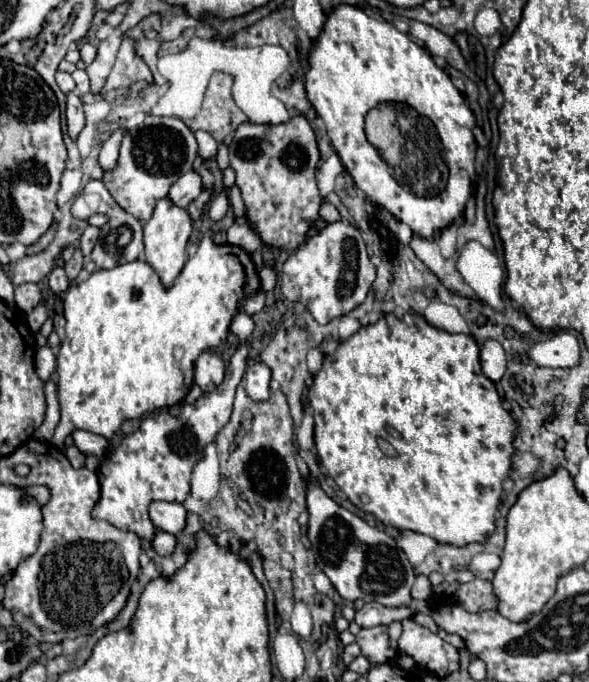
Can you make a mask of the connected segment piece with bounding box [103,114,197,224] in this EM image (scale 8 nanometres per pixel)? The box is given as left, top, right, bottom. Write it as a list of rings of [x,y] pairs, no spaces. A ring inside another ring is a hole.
[[[147,114],[139,128],[131,128],[125,132],[117,166],[103,174],[103,184],[117,200],[117,204],[143,224],[151,218],[155,204],[167,196],[171,184],[181,174],[193,168],[195,156],[197,142],[183,120],[173,116],[169,118]]]

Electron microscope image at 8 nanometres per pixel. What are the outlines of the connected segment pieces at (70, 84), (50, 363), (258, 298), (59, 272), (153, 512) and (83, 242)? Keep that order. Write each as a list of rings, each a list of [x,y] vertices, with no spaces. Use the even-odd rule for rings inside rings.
[[[57,72],[57,84],[59,88],[67,94],[67,92],[73,92],[75,90],[75,80],[69,72]]]
[[[43,346],[43,348],[37,350],[35,356],[37,356],[35,358],[37,374],[39,374],[39,378],[43,382],[47,382],[53,376],[53,372],[55,372],[55,354],[53,354],[53,350],[49,346]]]
[[[257,292],[255,296],[251,296],[251,298],[247,298],[247,300],[243,302],[241,310],[245,310],[247,314],[255,314],[255,312],[263,310],[263,306],[265,306],[265,294],[263,294],[263,292]]]
[[[53,268],[53,272],[49,274],[49,288],[55,292],[55,294],[63,294],[67,288],[69,288],[69,280],[65,276],[65,270],[63,268]]]
[[[153,502],[149,506],[149,516],[159,530],[169,534],[181,532],[183,524],[187,522],[187,510],[179,502]]]
[[[95,226],[85,228],[85,232],[83,232],[81,240],[79,240],[79,250],[83,252],[83,256],[91,254],[91,250],[93,250],[93,246],[97,242],[97,236],[99,236],[99,228],[95,228]]]

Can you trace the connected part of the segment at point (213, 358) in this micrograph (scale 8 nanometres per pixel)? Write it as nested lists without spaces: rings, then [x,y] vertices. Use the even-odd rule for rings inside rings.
[[[203,352],[197,358],[197,362],[195,362],[195,384],[203,392],[209,392],[217,384],[221,384],[223,376],[225,376],[225,364],[223,364],[219,354]]]

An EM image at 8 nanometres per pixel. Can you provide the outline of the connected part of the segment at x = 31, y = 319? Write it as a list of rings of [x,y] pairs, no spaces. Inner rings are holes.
[[[39,304],[33,312],[27,314],[27,324],[29,324],[31,332],[39,332],[39,328],[43,326],[45,320],[47,320],[47,308],[43,304]]]

